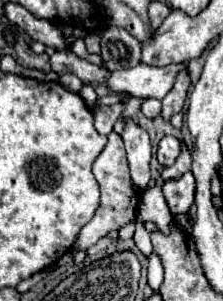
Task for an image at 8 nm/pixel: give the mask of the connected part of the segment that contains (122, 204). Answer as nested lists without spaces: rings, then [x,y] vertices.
[[[109,133],[107,135],[107,145],[99,153],[97,161],[93,163],[93,175],[95,175],[95,179],[99,183],[101,203],[99,203],[97,213],[93,215],[93,219],[81,229],[81,251],[84,252],[110,231],[119,231],[123,225],[135,221],[137,207],[139,207],[139,193],[135,191],[135,187],[131,183],[129,165],[127,165],[127,157],[125,157],[125,147],[123,147],[121,135],[117,135],[117,133]]]

